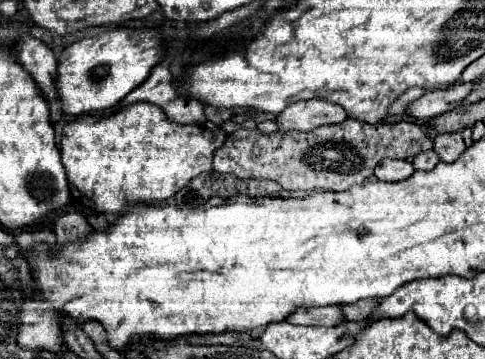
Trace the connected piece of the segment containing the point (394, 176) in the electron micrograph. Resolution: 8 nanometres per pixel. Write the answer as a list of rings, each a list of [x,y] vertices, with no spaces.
[[[390,158],[382,160],[374,172],[374,176],[382,182],[400,182],[406,180],[410,174],[414,174],[414,166],[408,160],[390,160]]]

